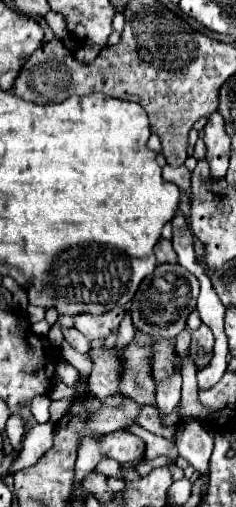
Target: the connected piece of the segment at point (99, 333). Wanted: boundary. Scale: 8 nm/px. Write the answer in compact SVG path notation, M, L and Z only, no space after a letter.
M116 307L104 315L92 315L92 313L80 313L74 317L74 327L84 333L90 341L104 339L110 335L110 331L116 331L120 321L124 317L124 309Z

